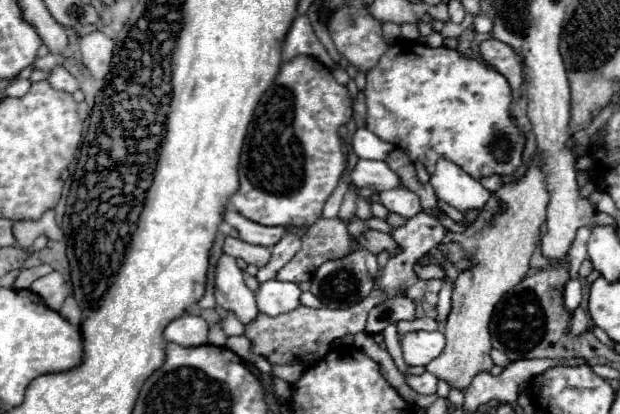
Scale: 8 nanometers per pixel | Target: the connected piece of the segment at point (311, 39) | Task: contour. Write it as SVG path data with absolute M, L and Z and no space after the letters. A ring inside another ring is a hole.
M298 16L294 20L292 28L288 30L286 40L284 40L284 48L282 48L282 60L290 62L292 58L296 58L300 54L306 54L306 56L320 60L330 70L334 68L332 58L328 56L324 46L318 42L318 38L310 26L310 20L306 16Z

